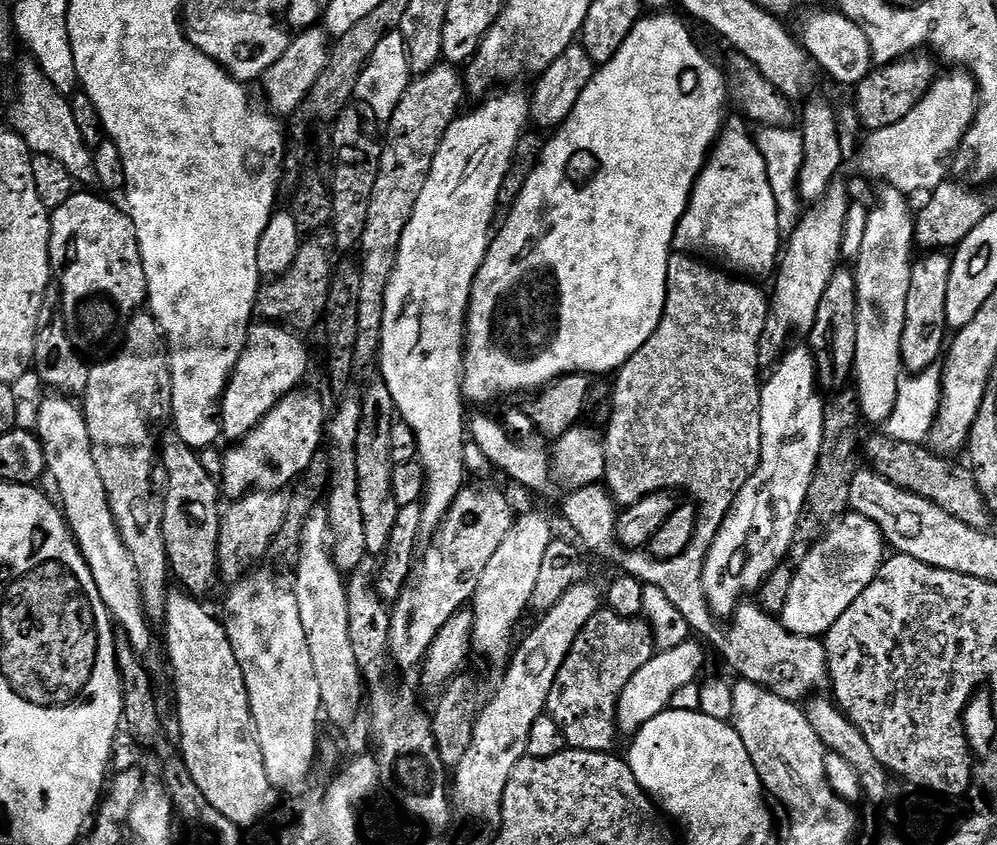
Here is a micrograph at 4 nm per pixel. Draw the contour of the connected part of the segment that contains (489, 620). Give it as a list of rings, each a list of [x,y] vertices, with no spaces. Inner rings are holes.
[[[528,512],[525,516],[517,515],[510,534],[502,540],[497,553],[490,558],[471,598],[471,614],[475,618],[472,627],[473,653],[488,658],[498,670],[505,669],[511,659],[516,624],[523,612],[529,611],[534,586],[542,567],[542,558],[552,539],[552,524],[542,513]]]

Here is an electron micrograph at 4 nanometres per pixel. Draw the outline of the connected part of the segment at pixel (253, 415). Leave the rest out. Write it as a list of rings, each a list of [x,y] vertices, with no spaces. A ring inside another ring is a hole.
[[[256,322],[249,328],[246,346],[224,389],[220,414],[221,433],[230,442],[244,438],[285,396],[295,391],[310,368],[310,354],[297,333],[278,324]]]

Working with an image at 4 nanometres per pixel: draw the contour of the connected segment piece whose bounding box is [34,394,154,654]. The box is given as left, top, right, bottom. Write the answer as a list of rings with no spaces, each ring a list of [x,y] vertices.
[[[64,394],[48,395],[52,396],[41,402],[34,425],[34,431],[40,437],[40,444],[46,454],[47,475],[50,480],[52,476],[57,490],[60,491],[59,503],[62,505],[64,518],[68,521],[76,545],[80,547],[86,566],[90,566],[94,586],[98,586],[98,594],[102,594],[102,602],[108,615],[118,625],[119,631],[132,643],[132,649],[147,654],[152,648],[154,624],[144,611],[144,599],[134,558],[130,558],[130,550],[126,550],[126,542],[122,542],[122,534],[110,510],[106,486],[102,486],[98,466],[94,466],[90,434],[81,405],[77,401],[75,404],[72,401],[75,399]]]

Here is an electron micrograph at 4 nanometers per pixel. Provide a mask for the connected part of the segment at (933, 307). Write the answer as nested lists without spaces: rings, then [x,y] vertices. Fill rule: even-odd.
[[[932,250],[924,257],[917,259],[910,270],[910,295],[906,297],[906,330],[902,330],[902,358],[904,368],[909,373],[926,372],[933,367],[932,364],[941,359],[942,353],[946,348],[946,336],[944,332],[949,331],[946,322],[946,286],[950,282],[950,270],[952,261],[943,251]]]

